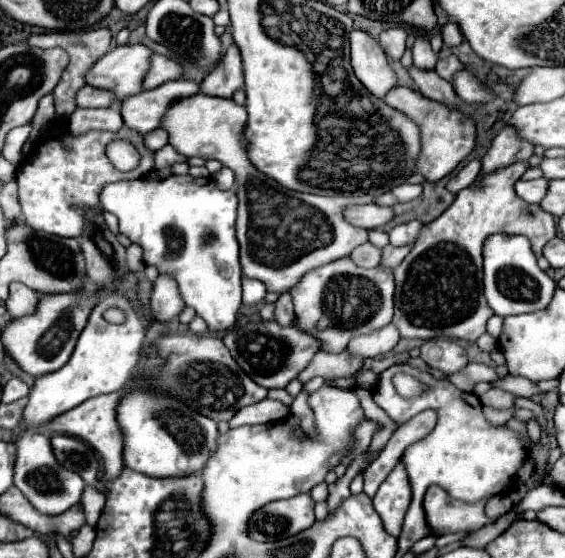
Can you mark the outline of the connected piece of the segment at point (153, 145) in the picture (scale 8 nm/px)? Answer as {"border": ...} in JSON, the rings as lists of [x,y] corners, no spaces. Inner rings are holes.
{"border":[[[154,129],[152,133],[148,133],[148,135],[146,135],[144,143],[146,143],[146,147],[148,147],[148,149],[158,151],[158,149],[162,149],[162,147],[168,143],[168,133],[166,133],[164,129]]]}

